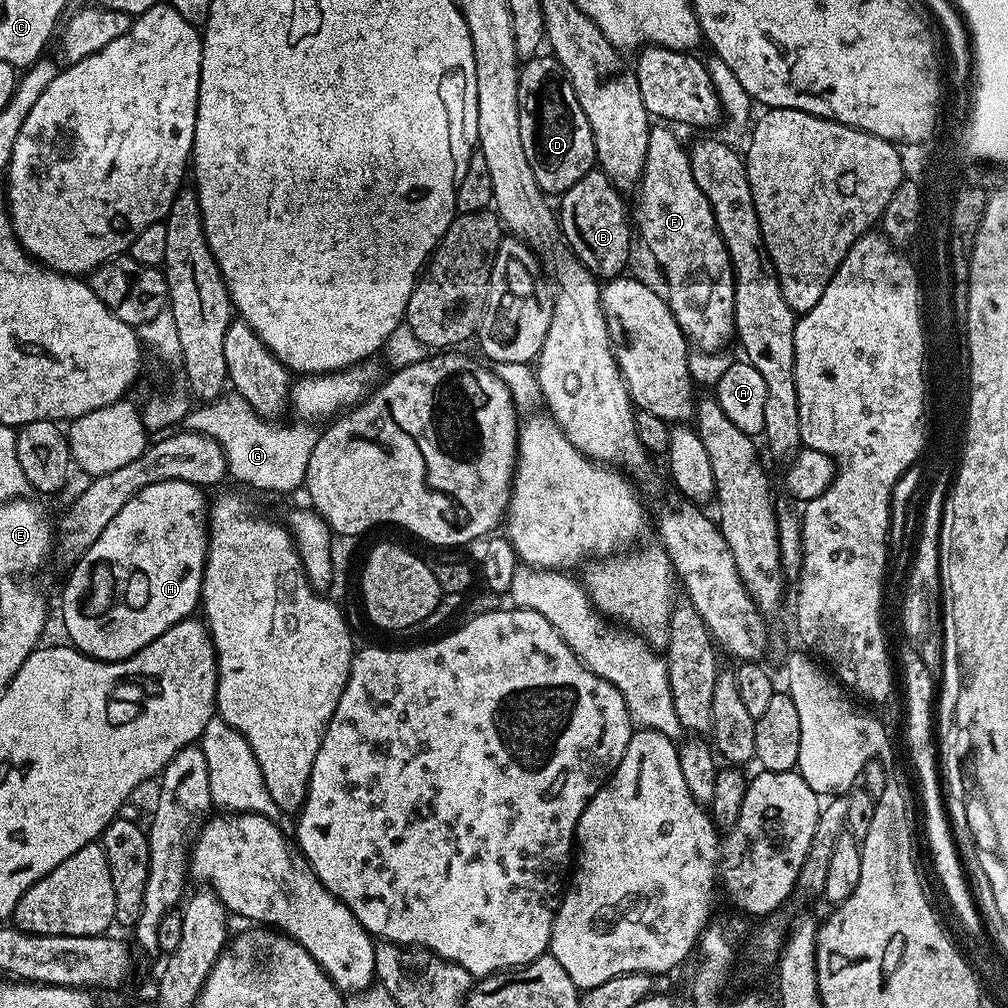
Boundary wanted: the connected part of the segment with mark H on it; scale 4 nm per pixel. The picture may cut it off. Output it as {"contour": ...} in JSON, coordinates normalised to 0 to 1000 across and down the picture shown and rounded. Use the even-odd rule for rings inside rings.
{"contour":[[[180,476],[153,478],[149,482],[137,486],[137,490],[133,490],[133,494],[129,494],[129,498],[125,498],[125,502],[121,502],[121,506],[117,506],[117,510],[113,510],[109,522],[105,522],[105,526],[101,526],[101,530],[97,530],[97,534],[87,543],[85,555],[80,554],[70,561],[71,568],[68,569],[67,577],[62,585],[60,605],[70,642],[75,643],[78,647],[84,647],[86,651],[92,651],[94,655],[124,655],[137,649],[137,645],[141,645],[141,641],[149,641],[149,637],[153,637],[161,629],[165,629],[165,625],[169,625],[169,621],[188,614],[193,608],[190,607],[193,603],[195,606],[198,599],[198,582],[202,576],[202,559],[206,553],[208,520],[208,500],[205,495],[202,497],[202,488],[203,485],[199,481]],[[87,560],[91,560],[95,563],[95,571],[91,571],[90,574],[86,574],[84,566]]]}

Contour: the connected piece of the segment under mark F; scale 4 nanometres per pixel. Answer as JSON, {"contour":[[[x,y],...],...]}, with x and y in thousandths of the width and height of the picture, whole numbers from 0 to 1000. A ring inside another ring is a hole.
{"contour":[[[647,125],[643,129],[643,148],[641,149],[641,161],[639,162],[639,171],[635,174],[635,182],[633,184],[633,191],[635,190],[635,207],[632,210],[629,210],[629,222],[633,227],[633,234],[639,237],[639,242],[643,245],[643,250],[645,253],[651,257],[651,262],[653,265],[659,269],[659,278],[663,281],[663,290],[661,289],[661,297],[663,304],[667,309],[669,315],[676,328],[679,329],[679,332],[683,334],[684,338],[688,342],[690,341],[695,350],[698,351],[710,351],[715,347],[718,347],[718,344],[722,340],[727,340],[728,330],[730,328],[730,277],[726,275],[726,261],[722,255],[722,249],[720,244],[716,240],[714,235],[714,229],[710,227],[710,217],[706,211],[706,205],[704,200],[700,196],[700,192],[696,192],[696,188],[692,188],[692,185],[688,181],[687,176],[687,170],[683,164],[683,152],[677,146],[675,148],[675,139],[666,131],[668,128],[663,125]]]}

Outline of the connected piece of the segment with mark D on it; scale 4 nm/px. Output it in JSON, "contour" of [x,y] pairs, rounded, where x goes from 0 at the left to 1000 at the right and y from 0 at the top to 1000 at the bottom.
{"contour":[[[536,54],[519,61],[514,85],[514,129],[518,135],[518,149],[522,153],[522,161],[526,161],[526,169],[530,169],[530,181],[534,181],[541,192],[558,192],[565,188],[565,185],[569,185],[573,177],[588,170],[591,163],[591,146],[585,121],[581,113],[577,113],[577,105],[573,105],[573,97],[563,76],[560,74],[560,68],[547,54]]]}

